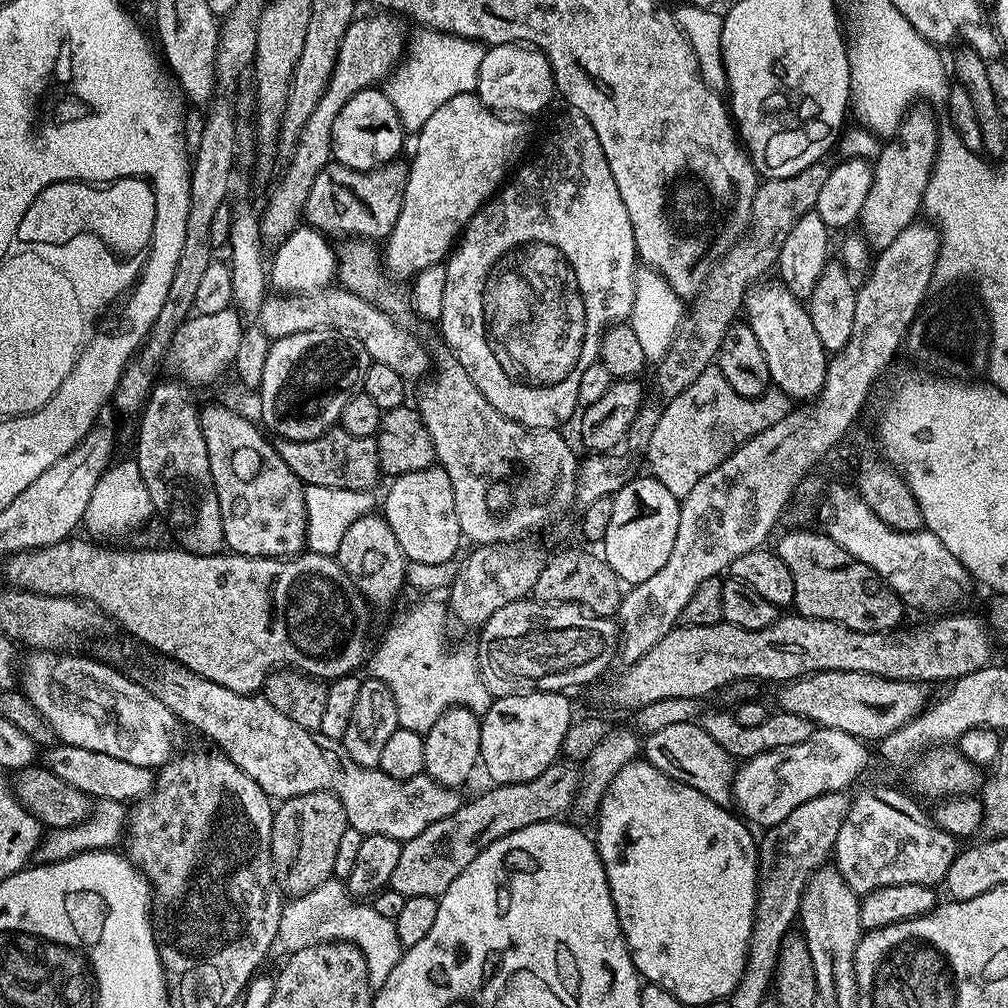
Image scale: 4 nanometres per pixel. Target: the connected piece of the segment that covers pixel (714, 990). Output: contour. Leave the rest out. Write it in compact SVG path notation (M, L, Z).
M637 758L631 760L626 766L622 766L622 770L618 770L618 774L610 782L610 786L604 791L604 797L600 803L600 811L598 813L598 821L600 825L597 826L596 832L594 831L594 839L596 842L596 849L600 851L600 857L604 862L604 869L606 870L606 876L610 882L610 892L614 898L614 904L618 910L618 920L622 926L622 934L624 935L624 941L628 944L628 953L632 955L632 961L636 967L637 972L647 983L657 984L666 989L670 994L674 994L674 998L678 998L681 1005L688 1006L688 1004L705 1004L705 1006L711 1006L716 1001L727 1001L731 997L732 993L736 991L737 986L740 984L741 978L744 976L744 969L748 967L748 953L752 947L752 927L756 925L756 902L758 899L758 881L760 878L760 854L758 851L757 837L752 837L753 829L749 827L747 823L735 811L727 812L729 809L723 804L714 802L706 794L702 794L698 790L694 790L694 786L686 786L682 781L670 778L666 774L662 774L662 770L655 768L653 764L648 763L643 758Z

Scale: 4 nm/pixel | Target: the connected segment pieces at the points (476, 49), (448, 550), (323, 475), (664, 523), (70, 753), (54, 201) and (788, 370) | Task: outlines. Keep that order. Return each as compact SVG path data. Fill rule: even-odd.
M428 34L420 40L420 52L407 57L406 63L387 81L388 97L400 114L400 121L409 133L419 133L420 128L438 106L458 98L458 94L475 93L478 70L482 66L485 45L478 40L467 40L451 34Z
M439 466L426 470L414 470L391 481L384 496L382 509L388 525L398 538L398 546L404 552L405 561L416 566L444 564L456 556L462 545L458 510L454 510L454 486L450 486L450 474Z
M339 426L313 440L277 439L275 445L286 466L305 485L366 492L375 489L376 479L382 476L377 441L371 436L355 436Z
M636 474L612 496L612 501L614 511L602 541L602 558L625 585L641 584L646 578L658 574L670 559L674 538L678 538L680 500L652 474Z
M63 742L57 745L46 760L52 773L62 778L62 782L82 790L87 796L97 801L133 800L133 802L139 802L152 796L157 787L157 777L156 780L152 777L155 776L153 769L134 766L134 762L122 762L122 758L110 758L110 754L98 754L98 750L86 750Z
M63 180L62 183L48 184L46 190L35 193L32 199L32 205L22 216L22 222L17 225L16 235L21 239L27 240L46 240L46 242L62 242L70 238L88 218L96 217L96 214L108 214L116 220L118 224L118 233L116 242L122 246L120 250L128 256L138 254L140 246L148 240L148 228L152 228L152 196L148 196L148 188L140 183L122 183L117 184L116 188L111 188L106 192L96 192L90 189L86 182L77 182L75 180Z
M775 286L760 292L752 300L752 317L750 323L754 330L754 338L758 338L758 346L762 346L762 354L766 354L766 364L770 366L772 384L778 387L793 401L811 401L819 397L824 388L824 379L828 374L829 357L826 355L822 342L818 342L818 334L814 334L814 322L810 318L807 307L794 298L787 288Z

